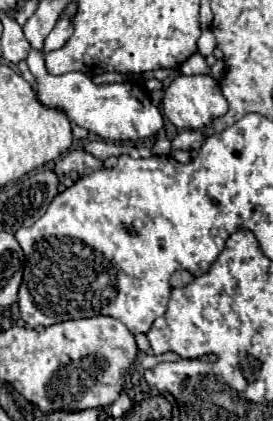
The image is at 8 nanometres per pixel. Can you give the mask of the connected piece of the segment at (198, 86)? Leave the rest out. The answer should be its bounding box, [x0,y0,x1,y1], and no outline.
[163,74,227,132]

